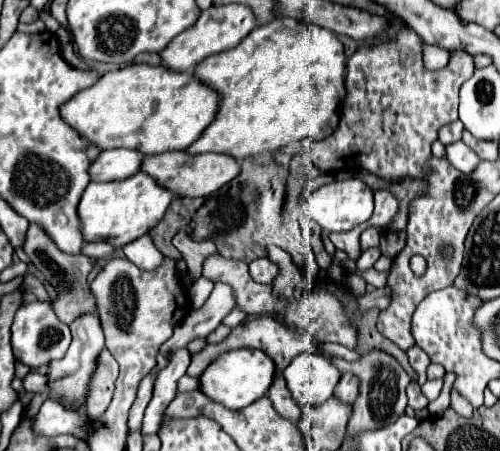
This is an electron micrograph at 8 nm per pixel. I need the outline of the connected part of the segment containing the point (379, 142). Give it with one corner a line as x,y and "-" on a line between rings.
413,29
399,31
395,41
361,47
347,63
345,101
337,131
311,147
313,163
323,171
355,171
367,169
383,179
423,177
425,163
431,155
431,143
437,139
437,129
457,119
459,87
473,75
473,57
465,51
453,51
451,61
441,71
427,71
421,61
421,37

